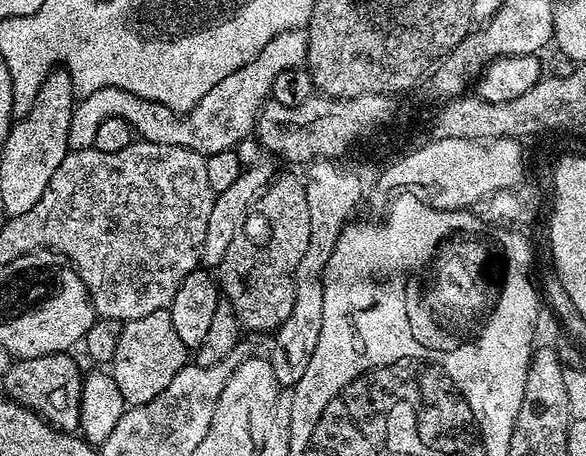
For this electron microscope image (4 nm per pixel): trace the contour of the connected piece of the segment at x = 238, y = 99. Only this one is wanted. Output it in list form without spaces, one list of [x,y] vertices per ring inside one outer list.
[[[304,28],[286,30],[270,38],[270,42],[266,42],[266,46],[262,46],[262,50],[258,50],[258,54],[246,62],[246,66],[228,71],[218,86],[210,86],[198,103],[183,114],[170,106],[162,106],[162,102],[138,98],[121,88],[99,88],[77,99],[74,107],[80,111],[80,120],[70,118],[68,147],[73,152],[92,147],[94,133],[100,123],[106,122],[106,118],[130,114],[132,127],[141,137],[166,138],[167,143],[189,148],[205,158],[231,152],[237,144],[255,133],[256,119],[272,95],[274,78],[278,78],[282,70],[301,67],[307,59],[307,31]]]

